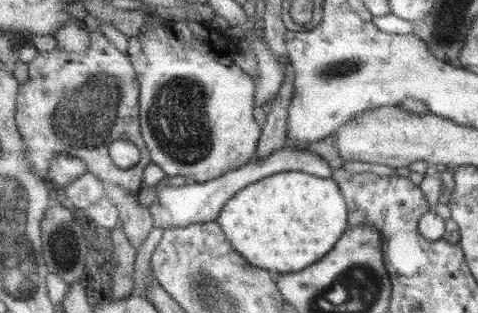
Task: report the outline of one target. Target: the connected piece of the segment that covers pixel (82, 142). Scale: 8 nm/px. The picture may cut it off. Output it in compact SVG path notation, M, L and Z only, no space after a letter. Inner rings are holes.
M101 30L89 31L90 44L86 52L69 53L57 47L53 50L40 52L29 62L28 82L20 84L18 94L17 123L26 146L26 156L32 170L40 178L50 179L52 159L60 154L83 159L89 172L96 174L106 184L120 186L139 192L144 187L144 171L152 163L151 151L144 139L141 128L140 83L138 73L128 54L114 47L114 43ZM118 139L126 139L138 144L141 149L140 163L130 169L120 169L111 158L109 147Z

